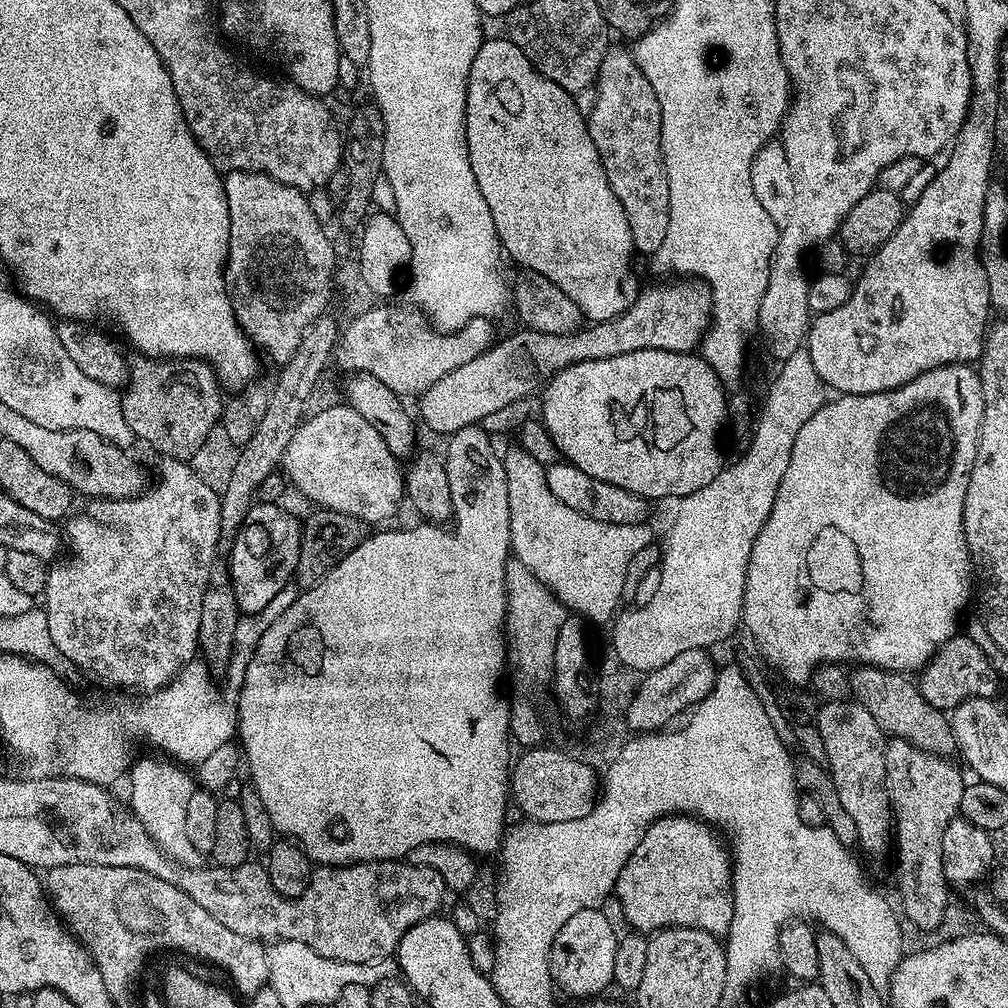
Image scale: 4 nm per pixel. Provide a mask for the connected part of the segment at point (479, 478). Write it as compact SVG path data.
M471 424L462 430L453 432L447 437L448 456L444 460L444 469L450 478L450 494L452 495L452 532L447 532L447 527L433 524L431 522L416 522L413 528L392 528L389 532L376 530L373 534L365 535L363 542L346 558L342 558L329 572L324 575L324 579L312 588L303 589L297 595L294 606L262 634L254 654L250 658L250 666L246 666L244 681L238 686L240 701L235 701L234 707L238 713L238 743L242 749L243 759L246 761L246 772L250 775L250 782L257 788L257 792L262 803L266 806L266 811L270 814L270 821L273 823L275 831L281 837L291 838L307 854L309 860L320 866L339 866L341 864L363 864L369 860L404 860L410 850L414 850L423 844L454 844L457 848L467 848L469 852L477 857L483 858L491 854L499 853L501 843L506 831L504 824L504 811L510 808L510 759L508 760L508 744L510 745L510 729L512 726L512 713L510 711L510 700L504 697L504 692L500 689L500 679L504 676L504 664L506 668L506 617L508 615L508 591L506 590L506 566L510 559L512 550L512 539L510 538L510 498L506 494L506 470L501 453L496 453L496 448L492 445L493 437L485 432L480 424Z

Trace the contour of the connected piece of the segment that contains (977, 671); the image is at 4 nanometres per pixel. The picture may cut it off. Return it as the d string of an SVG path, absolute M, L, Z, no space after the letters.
M967 634L951 636L930 657L927 664L919 669L919 676L918 687L922 698L926 698L926 702L930 702L930 706L941 710L957 708L963 700L969 700L970 698L991 700L997 695L995 693L996 681L998 681L997 672L992 668L986 654Z

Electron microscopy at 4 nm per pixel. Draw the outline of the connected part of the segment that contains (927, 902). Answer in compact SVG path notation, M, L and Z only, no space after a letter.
M888 740L886 746L886 790L892 800L894 821L894 852L896 848L896 888L900 891L903 919L910 921L916 930L937 929L949 910L948 892L950 885L942 866L942 834L946 826L957 819L962 802L962 790L966 777L952 765L951 759L936 756L905 740Z

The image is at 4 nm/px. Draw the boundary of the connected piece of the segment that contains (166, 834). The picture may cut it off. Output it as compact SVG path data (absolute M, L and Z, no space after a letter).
M142 758L131 765L128 772L131 811L164 853L168 848L194 848L185 831L185 817L187 803L196 789L195 781L183 767L167 759L159 759Z

